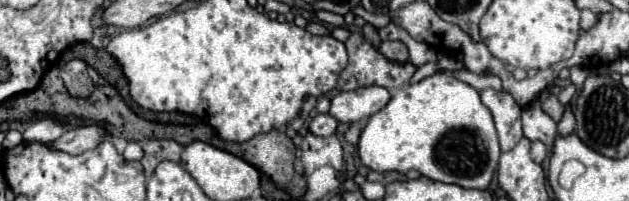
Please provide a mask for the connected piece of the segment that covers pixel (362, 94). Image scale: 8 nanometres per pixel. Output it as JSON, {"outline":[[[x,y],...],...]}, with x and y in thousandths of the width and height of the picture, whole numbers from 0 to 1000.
{"outline":[[[603,428],[568,438],[558,458],[539,458],[526,488],[523,567],[536,607],[558,617],[558,607],[568,607],[574,587],[583,587],[583,577],[603,557],[603,537],[609,537],[609,517],[615,517],[618,488],[622,488],[622,468]]]}

